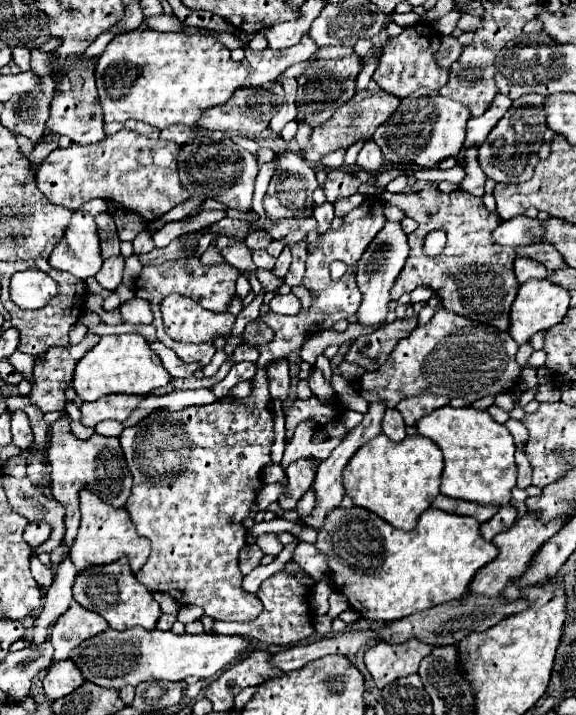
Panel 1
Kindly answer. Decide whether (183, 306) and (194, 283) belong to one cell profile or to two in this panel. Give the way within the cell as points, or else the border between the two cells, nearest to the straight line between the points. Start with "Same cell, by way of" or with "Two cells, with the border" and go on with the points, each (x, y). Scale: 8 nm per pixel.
Two cells, with the border (197, 344), (184, 344), (175, 341), (165, 331), (165, 324), (160, 310), (163, 299), (176, 293), (190, 297), (196, 303), (212, 312), (225, 312)

